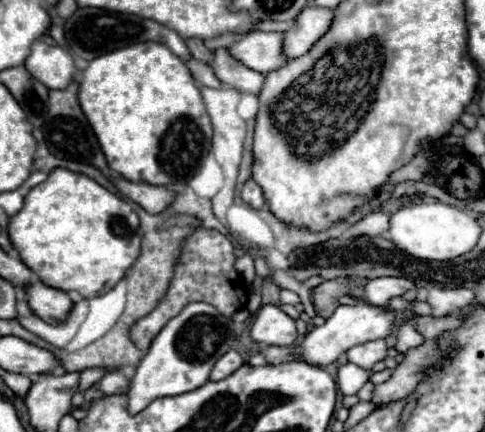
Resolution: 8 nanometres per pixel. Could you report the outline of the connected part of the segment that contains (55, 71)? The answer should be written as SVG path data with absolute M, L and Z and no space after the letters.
M37 40L31 46L31 56L25 60L33 78L39 78L47 88L63 88L73 80L75 62L73 56L61 46L49 46Z

